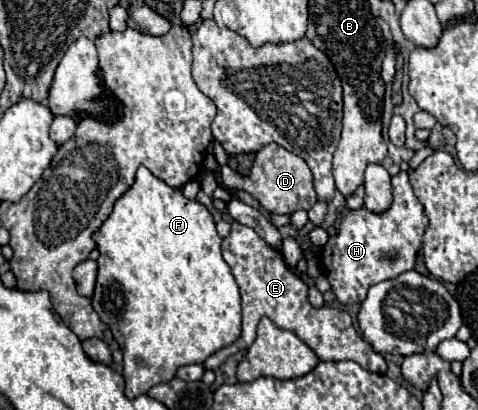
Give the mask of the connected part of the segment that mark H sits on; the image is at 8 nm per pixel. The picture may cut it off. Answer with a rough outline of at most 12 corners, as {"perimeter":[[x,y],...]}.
{"perimeter":[[405,171],[393,203],[343,215],[321,251],[337,301],[413,269],[427,217]]}

